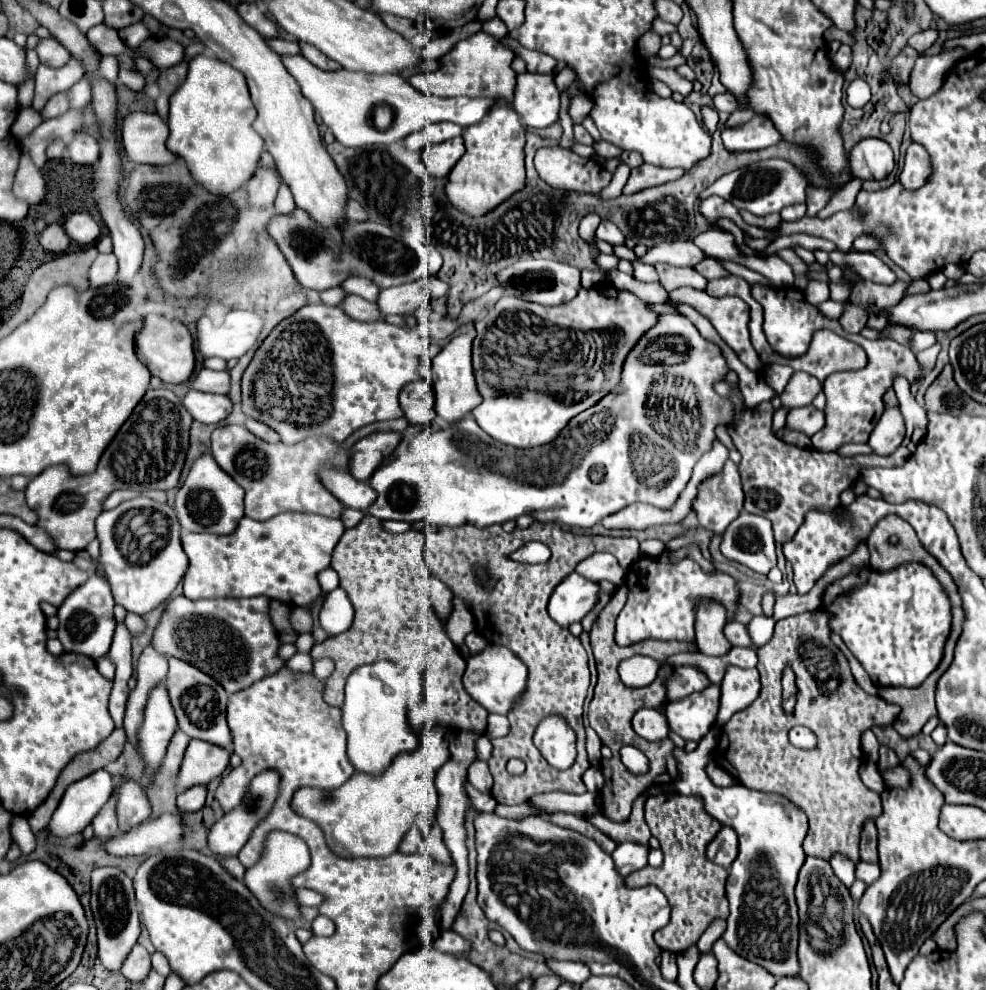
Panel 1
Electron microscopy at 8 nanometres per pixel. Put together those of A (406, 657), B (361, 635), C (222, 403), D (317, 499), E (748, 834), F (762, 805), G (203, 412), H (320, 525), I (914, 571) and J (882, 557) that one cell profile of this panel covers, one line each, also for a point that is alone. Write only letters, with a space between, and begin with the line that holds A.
A B
C G
D
E F
H
I
J

